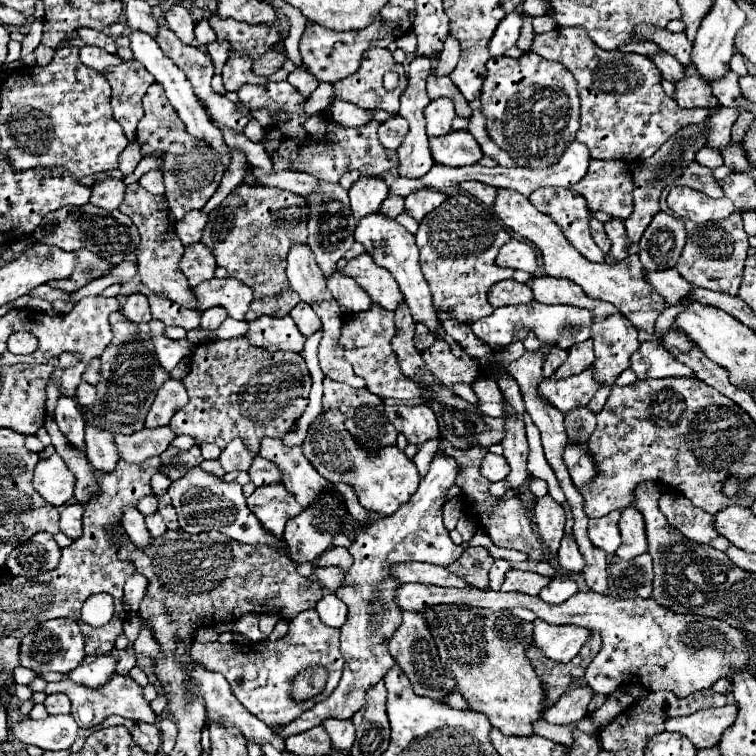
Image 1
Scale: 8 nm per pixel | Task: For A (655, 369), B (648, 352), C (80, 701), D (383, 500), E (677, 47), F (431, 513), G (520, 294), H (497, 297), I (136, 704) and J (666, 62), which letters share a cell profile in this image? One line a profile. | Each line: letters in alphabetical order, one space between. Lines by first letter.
A B
C I
D
E
F
G H
J

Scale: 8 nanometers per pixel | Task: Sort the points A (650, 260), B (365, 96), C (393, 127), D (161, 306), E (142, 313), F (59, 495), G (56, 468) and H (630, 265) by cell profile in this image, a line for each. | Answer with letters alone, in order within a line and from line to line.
A
B
C
D
E
F G
H

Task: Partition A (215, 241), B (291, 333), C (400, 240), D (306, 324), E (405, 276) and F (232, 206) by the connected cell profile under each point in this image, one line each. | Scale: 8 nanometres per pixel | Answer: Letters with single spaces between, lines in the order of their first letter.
A F
B
C E
D

